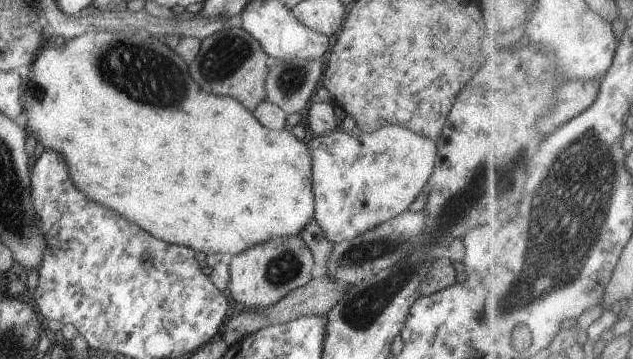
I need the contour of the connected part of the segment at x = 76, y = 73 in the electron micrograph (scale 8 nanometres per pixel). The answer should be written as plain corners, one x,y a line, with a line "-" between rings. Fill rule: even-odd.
91,30
81,36
65,40
61,46
44,46
31,63
28,77
21,78
21,104
26,113
25,130
36,138
45,150
63,155
71,182
96,203
120,213
128,221
140,225
146,233
166,243
204,251
207,255
223,253
235,256
245,249
277,237
298,235
313,219
315,210
312,193
312,158
308,146
287,130
266,129
236,98
205,92
188,75
188,65
176,55
173,47
144,32
119,30

